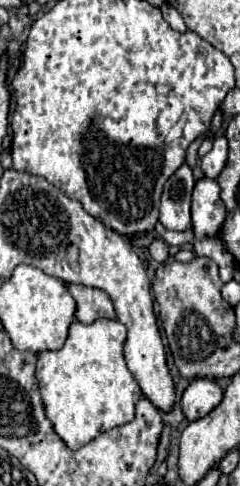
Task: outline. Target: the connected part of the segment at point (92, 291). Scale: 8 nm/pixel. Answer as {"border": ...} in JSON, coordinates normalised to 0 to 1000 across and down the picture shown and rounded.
{"border":[[[279,584],[279,593],[321,626],[313,658],[371,667],[404,654],[479,654],[479,634],[446,601],[346,584]]]}

